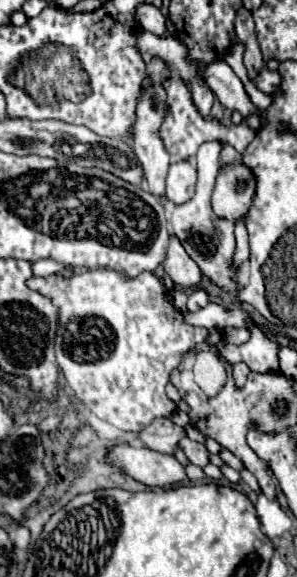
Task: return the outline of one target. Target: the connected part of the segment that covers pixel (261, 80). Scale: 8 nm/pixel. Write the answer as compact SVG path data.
M263 68L261 74L259 74L259 78L255 78L255 86L257 86L261 92L265 92L265 94L279 94L281 74Z

